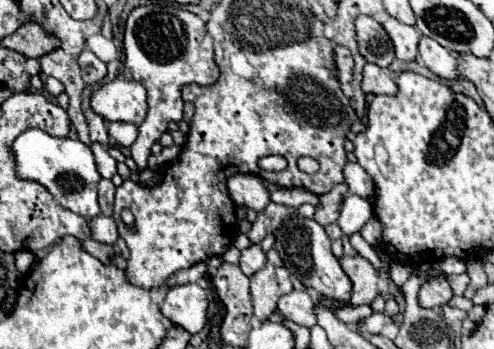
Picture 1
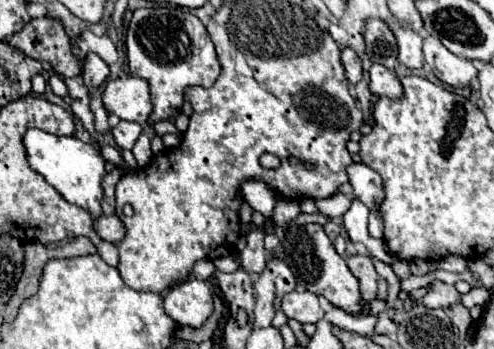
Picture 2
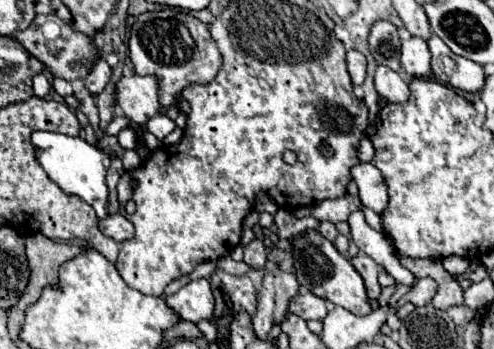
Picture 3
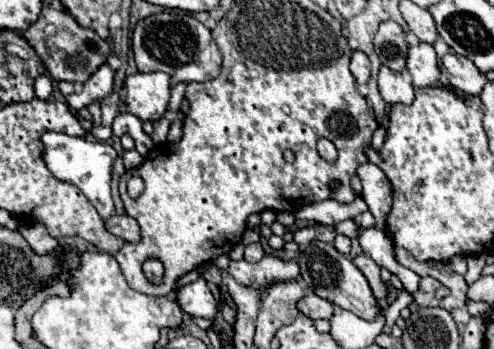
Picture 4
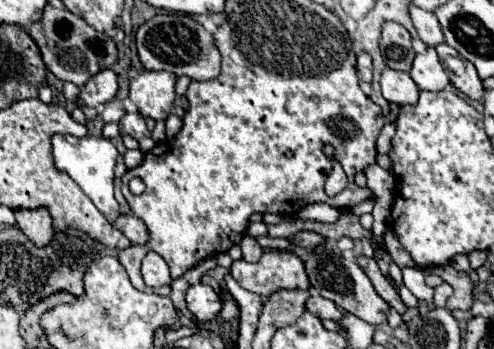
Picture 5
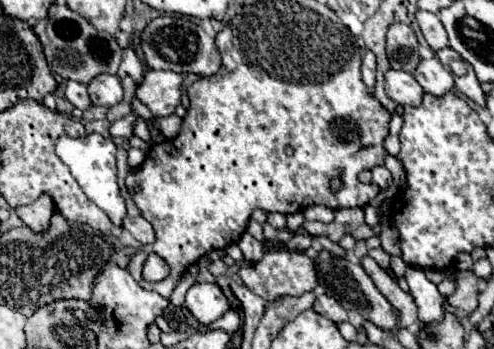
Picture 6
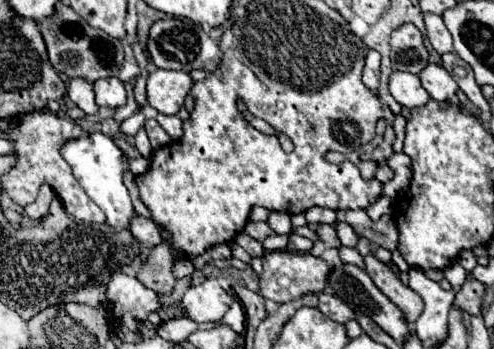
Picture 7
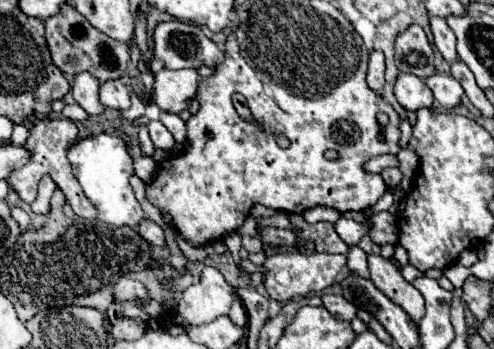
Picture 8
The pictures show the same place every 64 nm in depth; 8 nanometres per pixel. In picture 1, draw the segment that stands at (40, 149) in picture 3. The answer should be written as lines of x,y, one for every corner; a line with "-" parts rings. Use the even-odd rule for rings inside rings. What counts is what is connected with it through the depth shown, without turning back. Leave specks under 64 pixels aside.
38,128
22,132
14,146
16,154
16,172
24,180
36,180
64,204
64,208
84,216
84,218
94,218
100,216
98,208
98,182
100,182
100,172
94,162
94,154
88,144
80,142
78,138
54,138

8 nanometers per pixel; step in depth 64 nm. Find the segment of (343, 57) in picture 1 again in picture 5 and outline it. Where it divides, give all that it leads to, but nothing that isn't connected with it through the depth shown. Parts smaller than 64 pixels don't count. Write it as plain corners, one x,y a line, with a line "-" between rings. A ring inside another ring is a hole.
362,52
360,56
358,56
358,74
360,74
360,80
362,82
372,82
372,58
370,58
370,54
366,54
366,52

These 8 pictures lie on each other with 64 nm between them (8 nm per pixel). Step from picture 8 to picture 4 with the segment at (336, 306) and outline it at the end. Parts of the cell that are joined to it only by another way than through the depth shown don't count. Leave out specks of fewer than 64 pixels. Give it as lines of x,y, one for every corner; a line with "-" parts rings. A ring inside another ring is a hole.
314,292
306,294
304,300
300,300
298,308
300,308
302,314
306,314
312,320
332,318
334,316
334,304
328,302
328,300
324,300
324,298
320,298
320,296
316,296

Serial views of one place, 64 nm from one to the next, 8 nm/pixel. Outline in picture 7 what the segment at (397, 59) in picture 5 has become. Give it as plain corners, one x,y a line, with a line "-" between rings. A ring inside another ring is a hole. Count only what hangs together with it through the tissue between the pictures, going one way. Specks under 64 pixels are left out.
404,24
392,32
392,68
420,74
428,66
428,50
422,32
414,24

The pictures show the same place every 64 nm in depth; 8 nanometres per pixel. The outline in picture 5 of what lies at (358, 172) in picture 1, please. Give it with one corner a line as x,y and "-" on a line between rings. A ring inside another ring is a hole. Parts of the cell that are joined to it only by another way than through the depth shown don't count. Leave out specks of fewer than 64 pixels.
378,164
368,166
366,170
368,176
368,188
374,192
374,226
372,232
374,236
382,236
384,230
388,228
388,220
390,220
390,208
394,202
394,188
396,188
396,180
392,176
392,172
380,168

